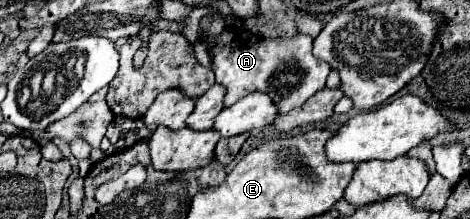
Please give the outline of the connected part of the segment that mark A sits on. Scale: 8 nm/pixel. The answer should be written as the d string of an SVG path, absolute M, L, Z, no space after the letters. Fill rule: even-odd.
M236 27L224 29L220 37L208 37L212 53L212 69L216 83L226 87L226 107L252 91L264 91L280 107L280 113L290 113L324 89L330 65L312 55L312 37L298 35L292 39L260 39Z

